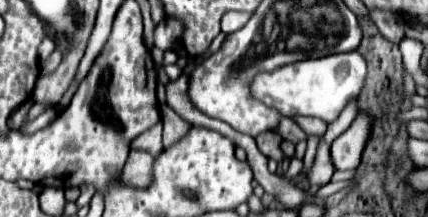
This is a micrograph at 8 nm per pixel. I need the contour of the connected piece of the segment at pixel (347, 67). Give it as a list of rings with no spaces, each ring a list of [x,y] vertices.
[[[353,50],[317,60],[295,62],[293,66],[285,66],[273,74],[257,74],[253,80],[253,96],[267,106],[281,110],[285,116],[319,116],[325,122],[333,122],[351,100],[359,98],[365,88],[365,80],[367,60]]]

